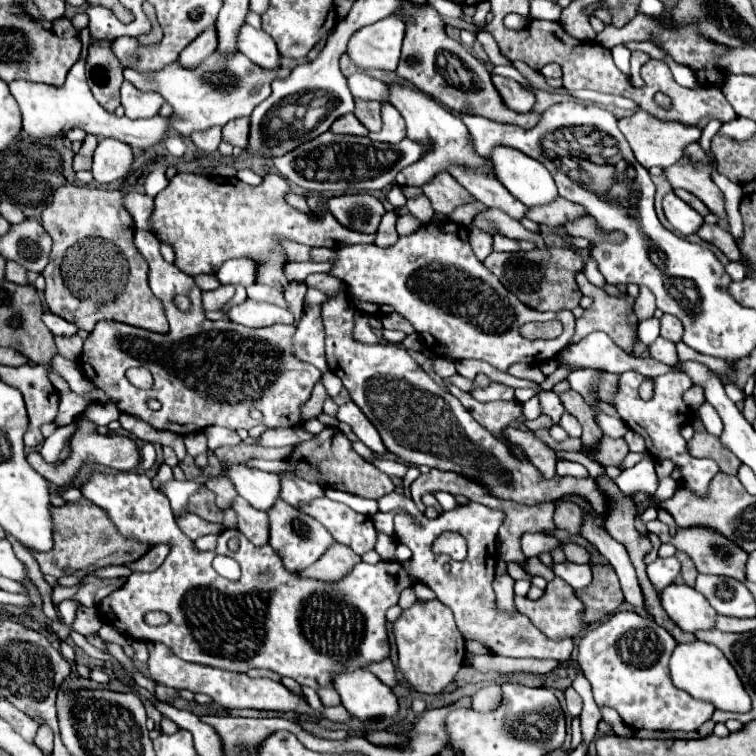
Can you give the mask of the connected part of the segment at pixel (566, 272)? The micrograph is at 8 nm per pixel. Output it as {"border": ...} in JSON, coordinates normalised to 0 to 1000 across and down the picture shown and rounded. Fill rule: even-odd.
{"border":[[[725,325],[722,328],[709,328],[701,333],[675,333],[675,336],[661,336],[651,333],[643,344],[640,352],[664,373],[667,381],[672,381],[690,402],[722,413],[722,410],[759,410],[770,394],[770,386],[765,392],[765,376],[762,376],[762,362],[772,357],[772,344],[765,333],[754,328],[738,328],[738,325]]]}

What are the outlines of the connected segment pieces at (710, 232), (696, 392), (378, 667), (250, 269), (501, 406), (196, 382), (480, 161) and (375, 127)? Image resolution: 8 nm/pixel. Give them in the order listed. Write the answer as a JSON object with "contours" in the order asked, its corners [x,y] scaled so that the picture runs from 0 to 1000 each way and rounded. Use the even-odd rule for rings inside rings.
{"contours":[[[[929,296],[926,304],[923,304],[923,312],[929,317],[950,325],[968,347],[979,344],[979,331],[976,331],[976,325],[974,325],[974,320],[971,320],[971,315],[966,312],[963,304],[950,302],[947,296]]],[[[915,511],[910,519],[905,519],[905,524],[902,524],[902,526],[905,526],[907,537],[910,537],[913,542],[918,542],[918,545],[923,545],[923,540],[934,532],[929,511]]],[[[508,870],[508,873],[503,873],[503,876],[492,876],[492,878],[487,878],[484,881],[492,892],[497,892],[508,905],[513,905],[513,907],[524,907],[524,884],[521,884],[521,878],[516,876],[516,870]]],[[[310,341],[302,344],[291,352],[291,357],[286,360],[286,368],[291,370],[291,376],[320,376],[320,378],[333,378],[339,370],[339,360],[341,360],[341,347],[333,341]]],[[[593,508],[593,519],[598,524],[603,524],[614,534],[614,540],[627,550],[630,558],[638,558],[638,563],[643,563],[653,577],[659,574],[661,582],[667,582],[664,579],[664,569],[669,563],[675,563],[677,558],[688,556],[688,550],[690,550],[690,534],[683,532],[683,529],[677,529],[677,532],[646,532],[646,534],[640,534],[640,532],[627,529],[622,521],[611,519],[601,508]]],[[[180,304],[177,323],[196,347],[198,384],[217,402],[225,442],[204,442],[151,423],[132,423],[111,450],[111,463],[103,474],[111,497],[122,505],[122,516],[111,521],[95,516],[79,519],[71,561],[90,563],[98,553],[108,550],[116,532],[148,532],[159,545],[183,550],[209,569],[225,569],[238,577],[275,563],[331,569],[333,540],[341,540],[349,548],[349,561],[357,566],[394,563],[397,540],[410,526],[426,492],[418,484],[389,476],[384,447],[389,444],[392,431],[362,429],[357,434],[325,434],[304,423],[272,423],[265,381],[257,376],[257,368],[212,339],[209,315],[201,307]],[[233,389],[249,392],[254,407],[246,413],[235,410],[228,402]],[[177,484],[190,484],[201,492],[201,516],[188,516],[169,505],[167,487]],[[198,526],[214,532],[209,545],[193,537],[193,529]]],[[[513,111],[513,135],[534,153],[542,185],[569,185],[569,190],[574,190],[574,201],[566,201],[558,212],[553,212],[553,217],[545,217],[537,225],[526,228],[524,243],[558,246],[566,238],[571,238],[579,228],[587,228],[590,217],[622,217],[622,222],[648,225],[648,217],[643,217],[643,209],[627,206],[627,196],[622,196],[622,180],[616,180],[619,172],[611,164],[611,159],[598,148],[593,148],[590,143],[585,143],[566,124],[558,124],[556,119],[548,119],[532,111]]],[[[471,130],[468,153],[471,153],[489,175],[500,175],[503,167],[505,167],[503,140],[505,140],[505,135],[500,135],[500,132],[479,132],[479,130]]]]}

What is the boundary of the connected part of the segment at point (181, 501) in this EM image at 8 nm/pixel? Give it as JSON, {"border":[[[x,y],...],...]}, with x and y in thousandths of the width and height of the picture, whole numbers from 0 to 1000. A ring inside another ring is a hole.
{"border":[[[225,635],[217,638],[212,643],[212,648],[220,653],[220,659],[228,667],[228,675],[233,683],[243,683],[246,680],[246,667],[249,667],[249,656],[257,653],[267,640],[262,638],[241,638],[241,635]]]}

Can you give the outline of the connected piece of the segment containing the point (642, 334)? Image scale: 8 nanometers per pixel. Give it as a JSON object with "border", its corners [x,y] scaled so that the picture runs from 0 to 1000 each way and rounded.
{"border":[[[857,421],[857,423],[847,426],[847,431],[844,431],[844,447],[852,455],[862,455],[870,444],[873,444],[873,423],[870,421]]]}

